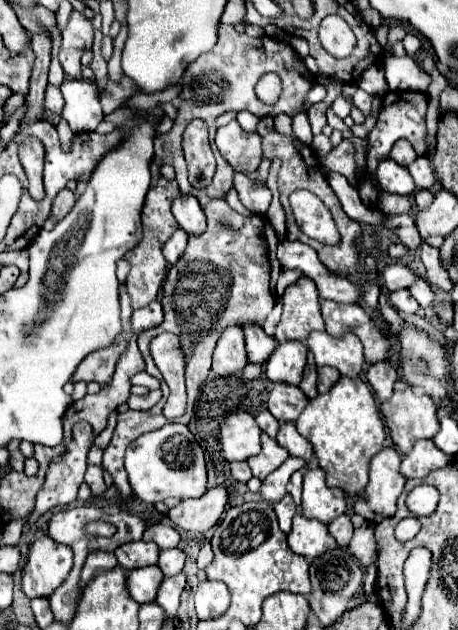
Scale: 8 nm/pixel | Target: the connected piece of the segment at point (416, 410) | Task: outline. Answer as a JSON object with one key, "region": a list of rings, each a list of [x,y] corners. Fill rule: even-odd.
{"region":[[[398,379],[396,385],[394,385],[394,395],[384,401],[380,405],[380,411],[382,411],[382,417],[384,417],[384,423],[386,427],[390,429],[390,437],[394,441],[394,445],[398,447],[400,453],[408,453],[416,441],[420,439],[432,439],[438,429],[440,429],[440,423],[436,419],[436,409],[438,405],[432,401],[432,397],[428,395],[418,395],[406,381]]]}

